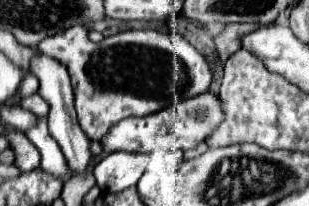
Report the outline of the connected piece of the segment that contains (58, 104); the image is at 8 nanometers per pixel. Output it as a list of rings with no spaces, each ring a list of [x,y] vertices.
[[[41,52],[37,54],[37,58],[33,60],[31,64],[31,74],[39,76],[39,94],[49,102],[51,106],[51,112],[47,116],[47,126],[49,126],[49,132],[51,136],[57,140],[57,144],[61,146],[65,158],[67,158],[67,164],[73,172],[83,172],[87,168],[87,164],[91,162],[91,152],[89,152],[89,138],[85,136],[85,132],[79,128],[79,122],[77,122],[77,116],[75,116],[75,108],[73,108],[73,88],[71,88],[71,82],[69,82],[69,72],[67,68],[49,58],[49,56],[43,56]]]

